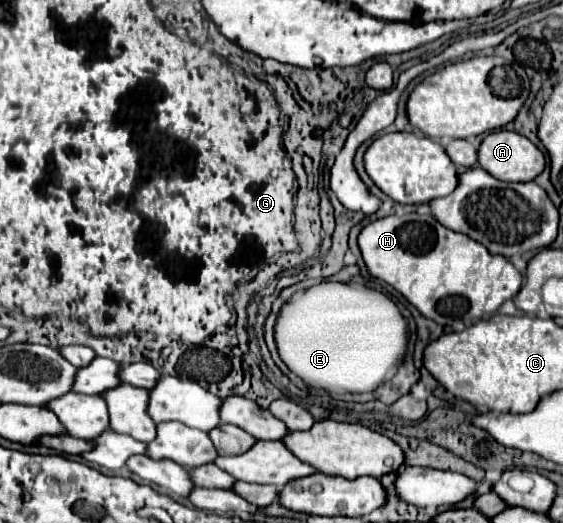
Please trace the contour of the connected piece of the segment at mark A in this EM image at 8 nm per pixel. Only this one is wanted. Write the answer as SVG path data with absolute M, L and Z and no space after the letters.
M492 131L478 147L478 165L500 181L532 181L544 169L542 151L516 131Z

